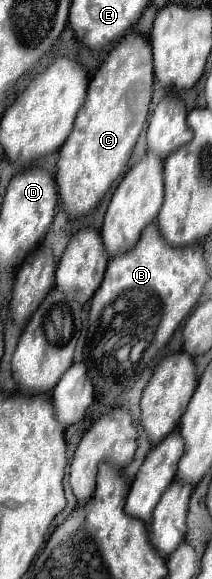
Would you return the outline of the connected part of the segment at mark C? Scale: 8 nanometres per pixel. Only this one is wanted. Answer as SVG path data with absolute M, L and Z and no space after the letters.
M129 32L109 52L87 88L87 100L77 114L73 132L59 150L57 192L71 218L93 212L107 190L127 170L135 142L143 130L153 96L153 56L149 40Z

